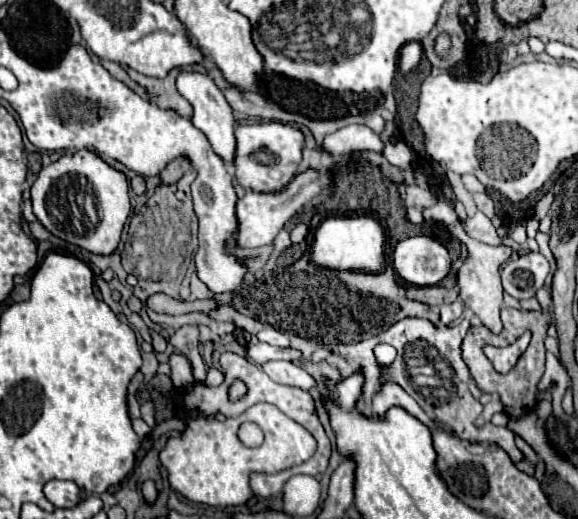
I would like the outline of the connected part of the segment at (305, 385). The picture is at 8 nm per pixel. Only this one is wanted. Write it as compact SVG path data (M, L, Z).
M268 361L264 365L264 371L280 385L298 387L302 391L310 391L312 387L316 387L316 379L308 375L300 365L290 361Z

